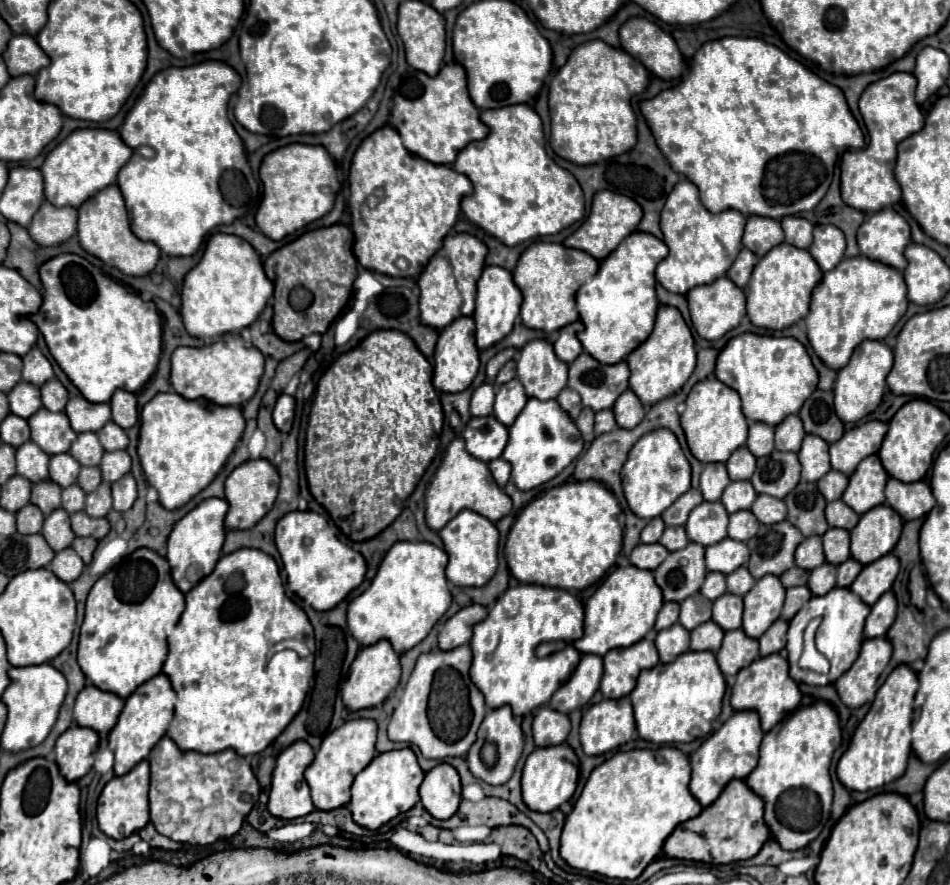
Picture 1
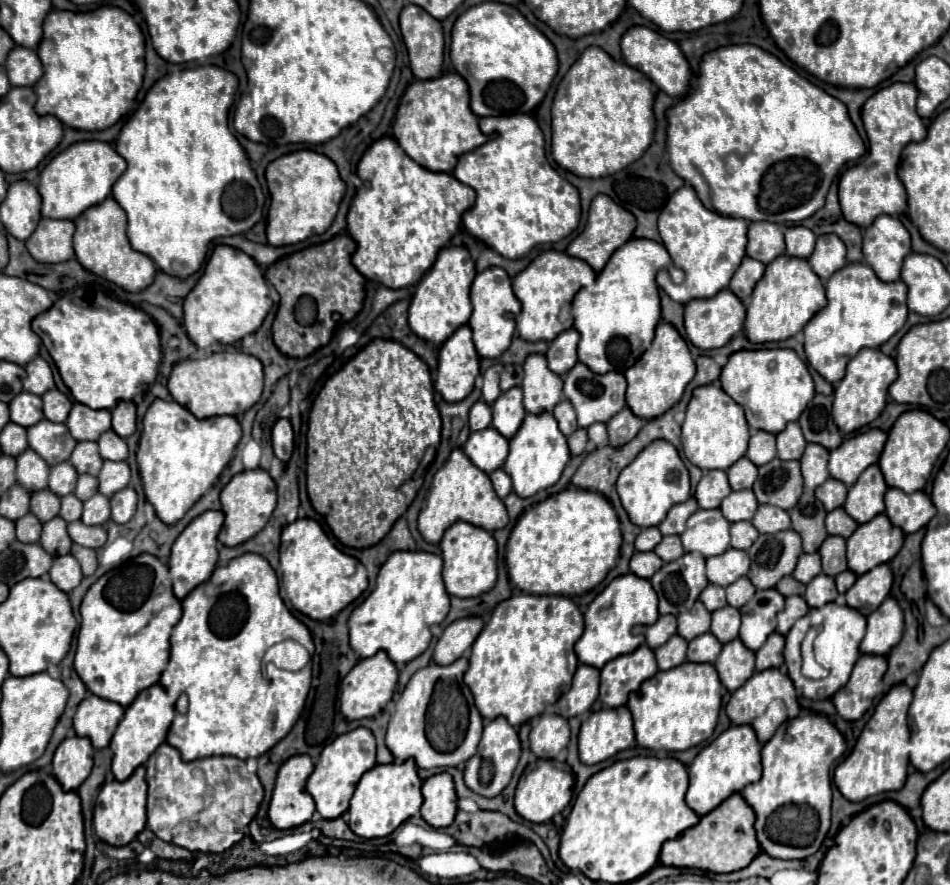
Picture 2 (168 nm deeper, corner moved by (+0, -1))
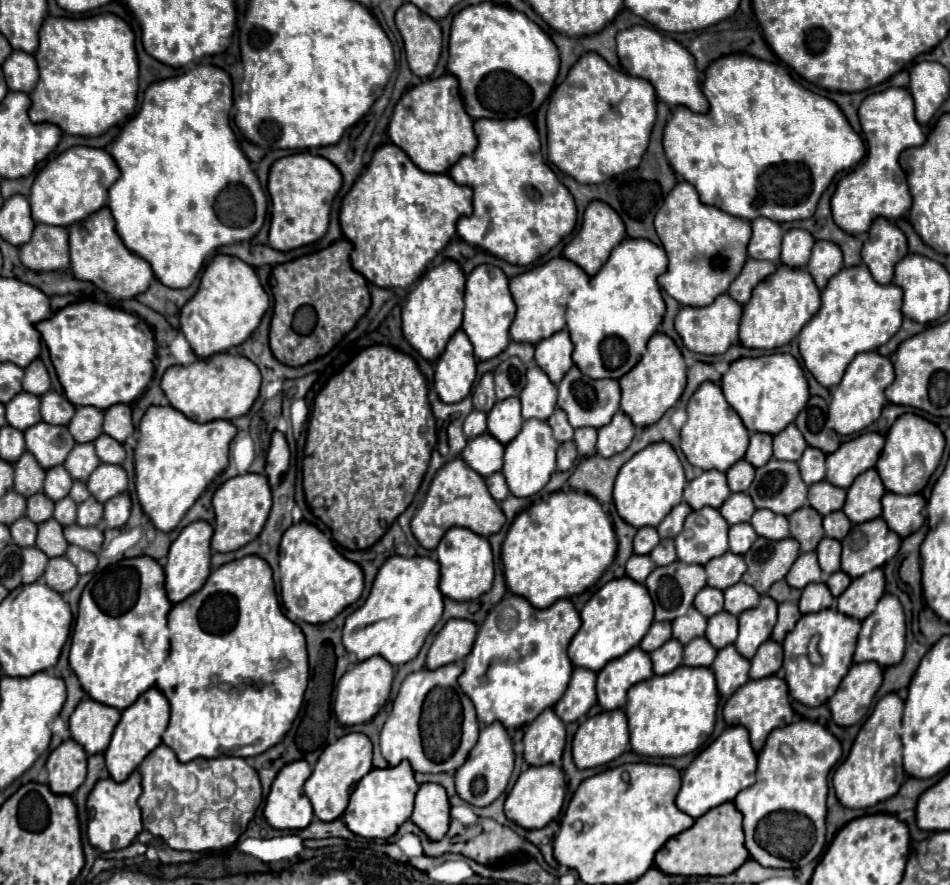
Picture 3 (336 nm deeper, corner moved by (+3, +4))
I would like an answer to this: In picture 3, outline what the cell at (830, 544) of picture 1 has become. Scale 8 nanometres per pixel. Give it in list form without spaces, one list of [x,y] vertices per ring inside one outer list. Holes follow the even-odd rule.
[[[834,538],[820,540],[816,554],[818,554],[818,562],[820,562],[822,572],[832,574],[832,572],[840,570],[840,552],[842,552],[842,546],[838,540],[834,540]]]

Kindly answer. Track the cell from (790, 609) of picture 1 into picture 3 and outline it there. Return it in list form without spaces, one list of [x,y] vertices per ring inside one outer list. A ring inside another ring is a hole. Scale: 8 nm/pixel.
[[[782,602],[778,606],[778,622],[776,622],[774,630],[772,630],[772,640],[782,642],[784,636],[796,626],[796,620],[800,620],[800,616],[802,614],[800,614],[800,610],[798,610],[798,606],[794,602]]]

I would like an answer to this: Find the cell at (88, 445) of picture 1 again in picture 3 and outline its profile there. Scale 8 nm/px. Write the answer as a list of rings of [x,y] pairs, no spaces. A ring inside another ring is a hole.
[[[76,444],[76,448],[72,448],[72,452],[68,454],[64,468],[68,468],[68,474],[74,480],[88,482],[88,476],[96,470],[98,464],[100,464],[100,460],[98,460],[92,444]]]

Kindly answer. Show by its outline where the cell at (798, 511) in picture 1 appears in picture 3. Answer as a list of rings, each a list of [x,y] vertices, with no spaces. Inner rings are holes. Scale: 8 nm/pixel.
[[[804,506],[796,510],[792,516],[788,516],[788,522],[790,522],[790,536],[798,540],[800,552],[804,554],[816,550],[818,542],[824,538],[822,516],[814,508]]]

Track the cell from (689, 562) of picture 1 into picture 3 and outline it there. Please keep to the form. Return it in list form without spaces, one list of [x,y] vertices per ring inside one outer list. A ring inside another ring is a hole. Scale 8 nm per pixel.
[[[680,560],[668,564],[668,566],[662,566],[662,568],[656,568],[644,582],[644,586],[648,588],[650,596],[652,596],[652,602],[654,602],[654,620],[676,620],[680,616],[684,616],[684,612],[692,606],[696,594],[706,586],[706,572],[704,572],[704,566],[698,566],[698,564],[684,564]]]

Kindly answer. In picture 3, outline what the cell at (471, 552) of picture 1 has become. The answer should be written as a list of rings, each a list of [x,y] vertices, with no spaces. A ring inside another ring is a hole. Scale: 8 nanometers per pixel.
[[[450,528],[444,538],[440,540],[438,548],[438,564],[440,564],[440,592],[456,602],[476,600],[478,596],[486,594],[492,588],[494,580],[494,564],[492,564],[492,550],[484,536],[474,534],[468,528]]]

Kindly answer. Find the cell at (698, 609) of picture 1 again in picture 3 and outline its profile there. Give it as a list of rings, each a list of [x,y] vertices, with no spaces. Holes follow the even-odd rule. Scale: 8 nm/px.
[[[688,608],[688,612],[672,622],[672,638],[678,640],[682,646],[686,646],[690,640],[704,636],[706,630],[706,618],[696,612],[696,608]]]

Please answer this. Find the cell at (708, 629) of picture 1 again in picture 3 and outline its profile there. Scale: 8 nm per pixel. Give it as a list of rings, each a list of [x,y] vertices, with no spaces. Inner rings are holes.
[[[694,638],[690,644],[684,646],[684,666],[692,666],[692,668],[710,668],[712,660],[716,658],[716,648],[712,648],[712,644],[706,638]]]

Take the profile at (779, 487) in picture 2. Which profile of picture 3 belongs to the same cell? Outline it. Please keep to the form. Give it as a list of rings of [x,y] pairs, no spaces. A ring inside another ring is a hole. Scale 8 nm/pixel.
[[[772,458],[766,466],[756,468],[756,478],[748,488],[756,508],[768,508],[776,514],[790,516],[806,506],[808,486],[800,478],[796,462]]]

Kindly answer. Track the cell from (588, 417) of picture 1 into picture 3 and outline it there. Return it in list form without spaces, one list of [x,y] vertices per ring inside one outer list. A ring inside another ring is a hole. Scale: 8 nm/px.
[[[564,442],[560,448],[558,448],[558,456],[556,456],[556,468],[560,472],[566,472],[574,466],[574,460],[576,460],[576,446],[574,442]]]

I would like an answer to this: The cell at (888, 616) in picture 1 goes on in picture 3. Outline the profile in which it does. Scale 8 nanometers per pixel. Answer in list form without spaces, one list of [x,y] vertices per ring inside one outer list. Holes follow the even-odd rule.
[[[884,594],[876,606],[876,610],[862,622],[862,630],[858,634],[858,646],[854,652],[854,662],[876,662],[880,668],[888,668],[892,664],[900,664],[906,648],[906,624],[904,610],[896,596]]]

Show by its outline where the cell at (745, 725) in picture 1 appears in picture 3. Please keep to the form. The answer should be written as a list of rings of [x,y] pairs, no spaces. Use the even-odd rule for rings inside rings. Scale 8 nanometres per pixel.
[[[744,726],[726,728],[692,764],[682,772],[682,788],[676,796],[676,806],[692,818],[704,816],[710,808],[732,802],[736,794],[756,782],[756,752],[750,746],[748,730]]]

